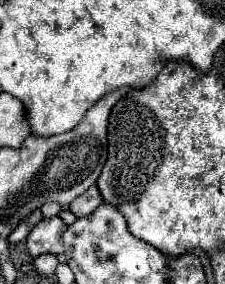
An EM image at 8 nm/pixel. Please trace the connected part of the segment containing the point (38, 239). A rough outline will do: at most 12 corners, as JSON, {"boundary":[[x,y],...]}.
{"boundary":[[43,217],[27,235],[31,257],[63,253],[65,221]]}

